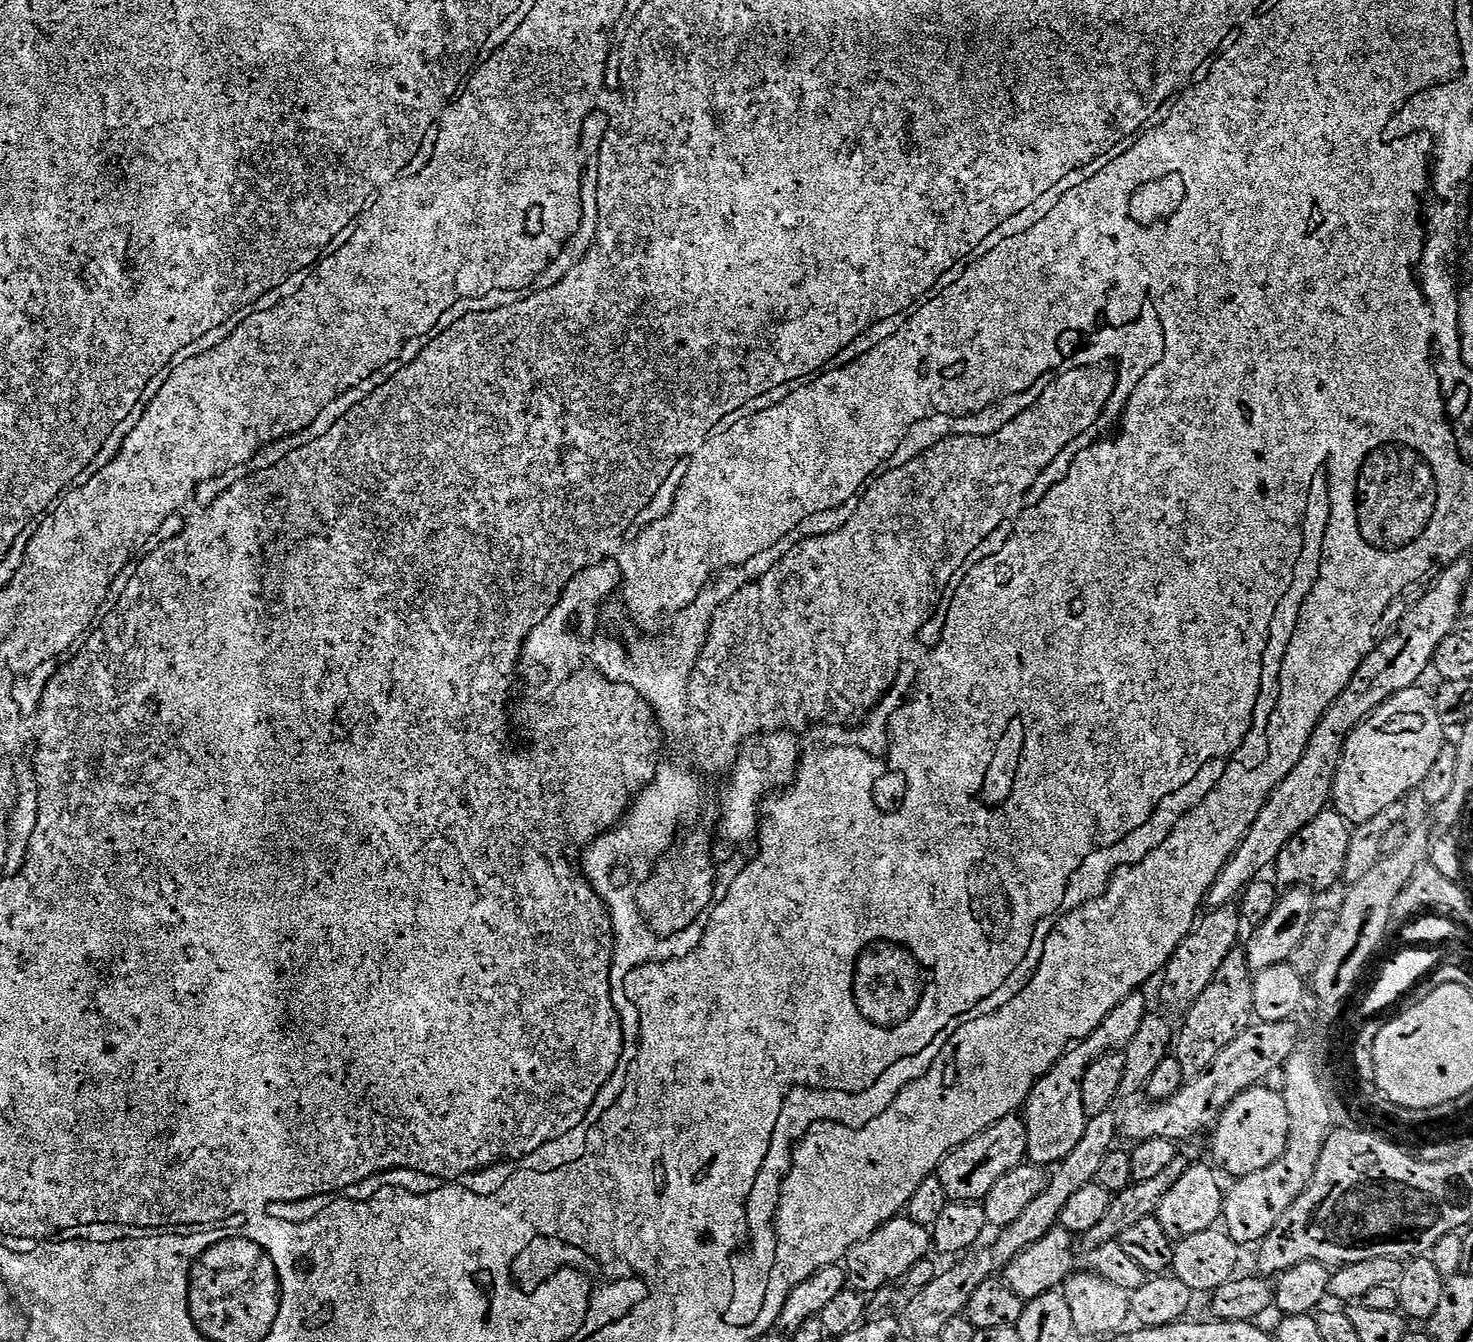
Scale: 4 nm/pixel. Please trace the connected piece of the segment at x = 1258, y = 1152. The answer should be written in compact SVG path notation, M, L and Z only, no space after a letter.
M1257 1086L1238 1094L1234 1102L1224 1108L1224 1113L1214 1125L1212 1156L1221 1169L1241 1178L1264 1170L1284 1156L1290 1138L1290 1111L1284 1101L1283 1091L1269 1086Z

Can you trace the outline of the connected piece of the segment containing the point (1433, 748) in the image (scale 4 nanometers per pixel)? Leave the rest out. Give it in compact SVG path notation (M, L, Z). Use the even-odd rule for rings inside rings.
M1424 686L1407 688L1394 698L1390 698L1379 708L1373 716L1368 716L1348 736L1342 750L1342 758L1338 762L1338 770L1332 787L1331 803L1335 811L1339 812L1349 825L1357 826L1370 821L1394 803L1405 799L1407 792L1421 787L1424 779L1430 774L1434 762L1438 761L1439 752L1446 743L1446 729L1442 718L1438 718L1436 701L1431 691L1427 692Z

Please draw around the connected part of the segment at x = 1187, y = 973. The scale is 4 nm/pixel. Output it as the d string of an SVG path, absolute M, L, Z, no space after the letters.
M1236 906L1213 908L1209 916L1199 921L1192 933L1178 946L1178 950L1170 958L1167 968L1162 973L1164 985L1160 988L1160 996L1168 1008L1177 1008L1180 1014L1187 1013L1192 1003L1210 986L1214 974L1218 974L1218 966L1226 962L1232 952L1237 951L1242 927L1241 909Z

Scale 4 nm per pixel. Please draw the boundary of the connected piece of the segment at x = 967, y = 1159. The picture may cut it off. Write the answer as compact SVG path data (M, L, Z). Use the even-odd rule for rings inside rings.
M1013 1114L991 1124L984 1132L980 1132L972 1140L958 1146L940 1164L938 1177L944 1187L947 1199L952 1202L980 1202L990 1190L994 1190L994 1182L1002 1178L1002 1174L1010 1174L1020 1164L1025 1163L1028 1154L1028 1127L1023 1115Z

